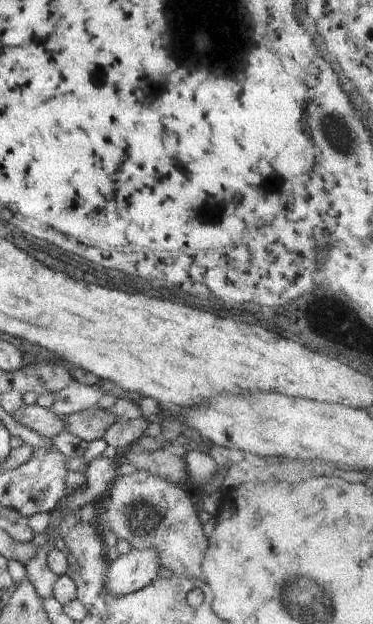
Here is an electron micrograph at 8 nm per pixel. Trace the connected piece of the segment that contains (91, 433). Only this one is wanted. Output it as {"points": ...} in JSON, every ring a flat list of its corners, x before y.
{"points":[[100,408,85,409,67,415,67,427,65,432,83,439,83,441,91,442,101,440,103,433,118,421,117,415,111,410,103,410]]}

